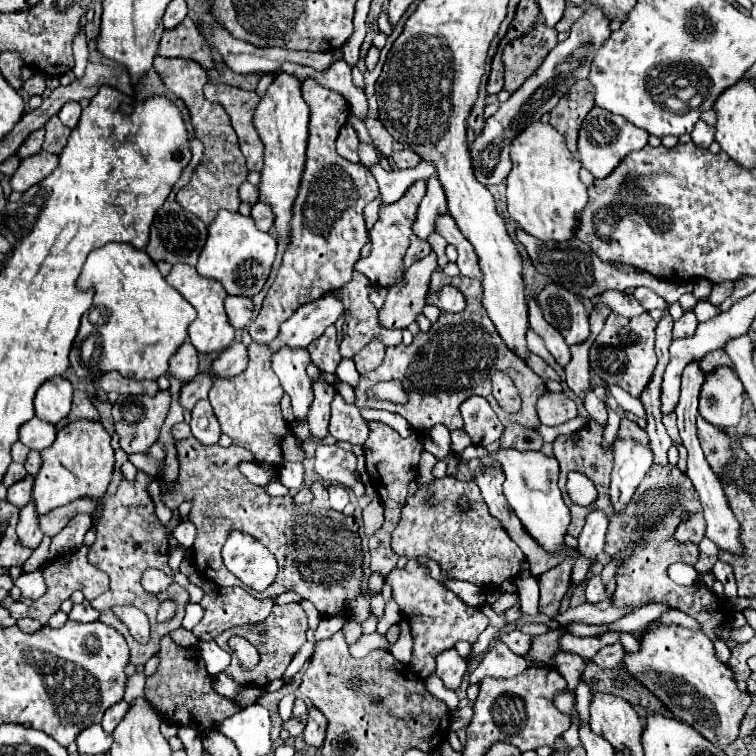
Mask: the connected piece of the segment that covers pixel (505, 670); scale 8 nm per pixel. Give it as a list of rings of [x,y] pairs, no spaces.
[[[496,641],[494,647],[486,651],[478,667],[470,673],[470,683],[480,683],[484,677],[516,677],[524,671],[524,657],[512,653],[502,641]]]

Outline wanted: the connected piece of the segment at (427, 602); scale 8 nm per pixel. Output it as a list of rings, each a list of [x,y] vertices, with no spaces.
[[[415,559],[409,560],[402,569],[392,569],[385,577],[385,582],[392,587],[392,598],[400,603],[400,611],[410,623],[410,633],[414,641],[410,665],[422,679],[426,679],[434,671],[436,655],[452,649],[458,641],[468,641],[472,645],[478,635],[488,627],[488,617],[480,613],[478,607],[468,607],[456,593],[434,580],[429,569]]]

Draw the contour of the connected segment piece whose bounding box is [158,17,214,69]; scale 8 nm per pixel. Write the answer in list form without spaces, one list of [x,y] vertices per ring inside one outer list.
[[[186,17],[178,27],[164,31],[158,47],[158,55],[162,57],[184,57],[194,59],[204,69],[212,69],[212,51],[208,43],[204,43],[198,27],[192,23],[190,17]]]

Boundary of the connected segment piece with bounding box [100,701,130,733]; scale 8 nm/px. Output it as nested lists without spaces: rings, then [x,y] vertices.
[[[120,701],[120,703],[116,703],[116,705],[112,705],[106,713],[104,713],[104,717],[102,717],[102,729],[106,731],[106,733],[112,733],[114,729],[116,729],[116,725],[120,723],[120,719],[126,715],[126,711],[128,711],[128,703],[126,701]]]

